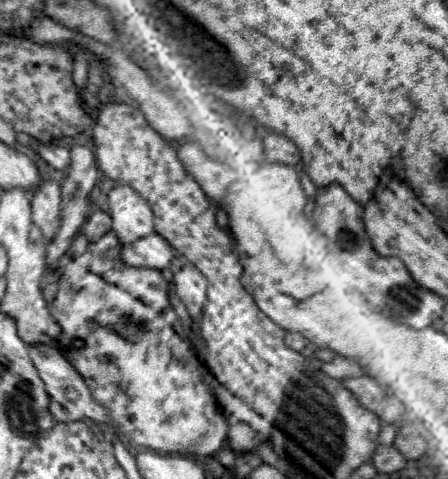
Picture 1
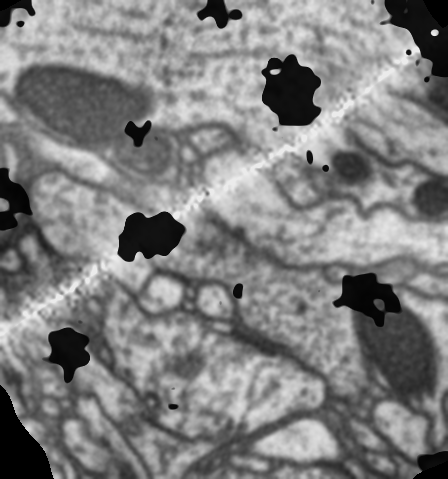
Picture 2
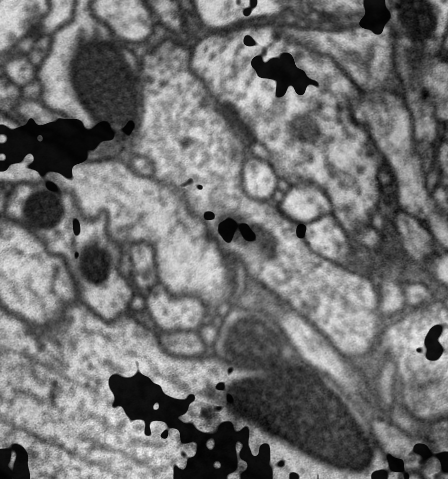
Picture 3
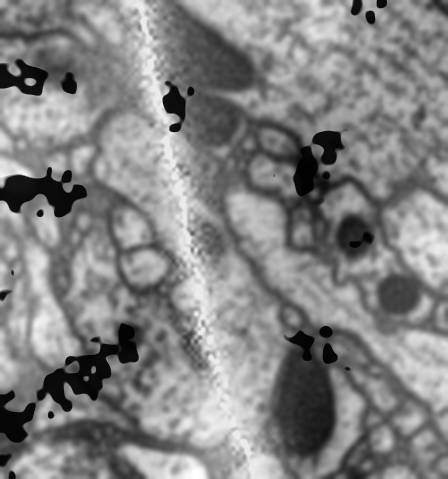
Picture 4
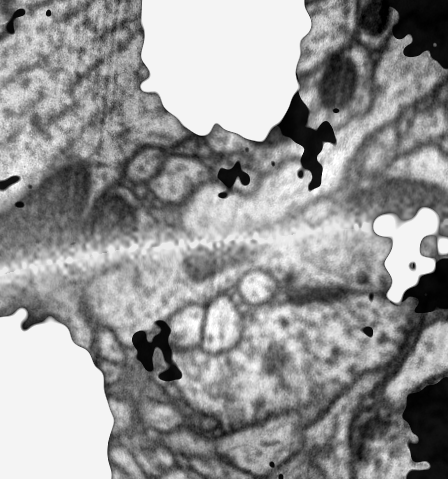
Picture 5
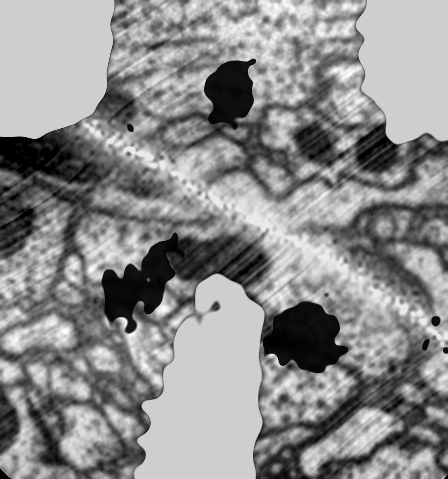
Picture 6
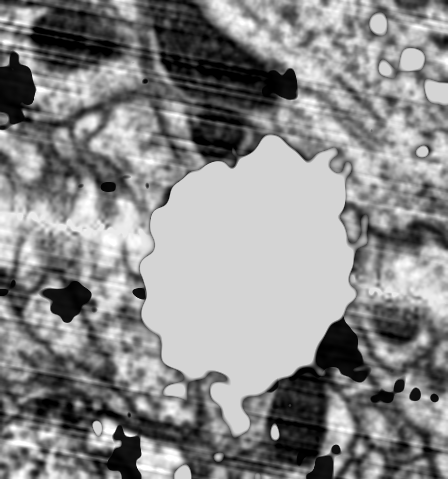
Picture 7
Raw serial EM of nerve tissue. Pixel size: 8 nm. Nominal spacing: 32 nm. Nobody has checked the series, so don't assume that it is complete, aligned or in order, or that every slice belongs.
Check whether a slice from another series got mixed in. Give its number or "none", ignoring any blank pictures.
none

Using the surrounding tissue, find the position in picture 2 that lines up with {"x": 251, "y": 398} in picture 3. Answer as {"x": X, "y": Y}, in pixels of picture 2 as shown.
{"x": 135, "y": 103}

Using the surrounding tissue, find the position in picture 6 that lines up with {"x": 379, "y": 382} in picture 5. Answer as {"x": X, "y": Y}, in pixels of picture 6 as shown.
{"x": 303, "y": 441}

